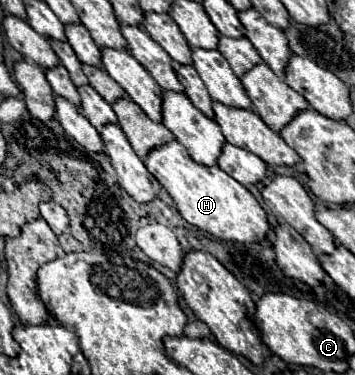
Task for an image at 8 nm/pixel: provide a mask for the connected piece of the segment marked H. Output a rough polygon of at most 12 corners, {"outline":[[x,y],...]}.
{"outline":[[181,143],[153,149],[149,173],[187,223],[221,241],[259,243],[259,201]]}

